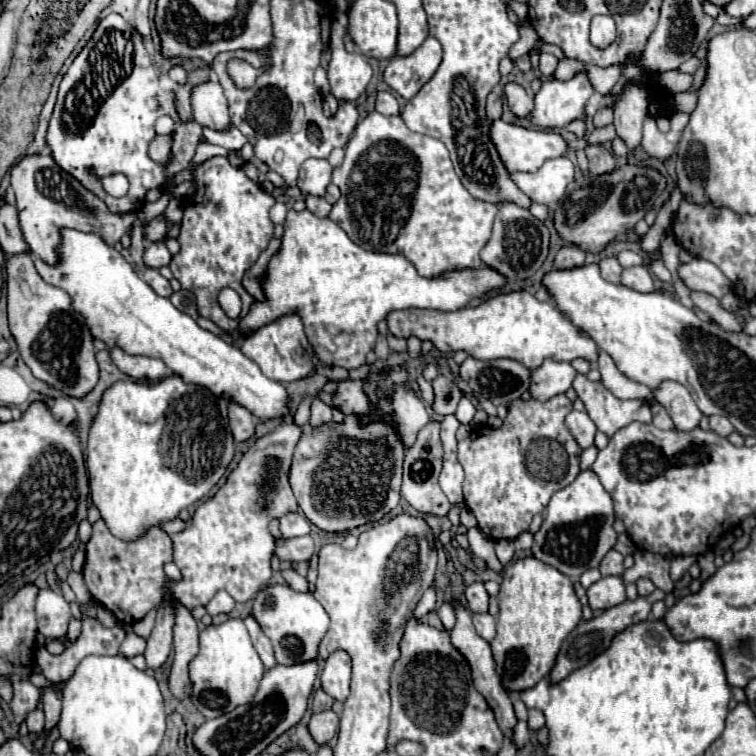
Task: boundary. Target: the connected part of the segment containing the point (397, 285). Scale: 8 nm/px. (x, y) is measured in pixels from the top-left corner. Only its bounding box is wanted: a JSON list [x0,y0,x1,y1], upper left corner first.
[236,209,506,369]

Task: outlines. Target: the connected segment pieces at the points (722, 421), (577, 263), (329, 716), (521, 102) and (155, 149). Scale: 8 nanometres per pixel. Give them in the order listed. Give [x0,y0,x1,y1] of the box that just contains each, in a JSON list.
[[710,415,734,437],[554,245,586,269],[310,711,338,745],[504,83,534,117],[150,135,172,163]]

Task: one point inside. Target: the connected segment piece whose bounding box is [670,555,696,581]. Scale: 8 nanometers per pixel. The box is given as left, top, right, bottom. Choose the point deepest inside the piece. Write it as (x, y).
(680, 565)

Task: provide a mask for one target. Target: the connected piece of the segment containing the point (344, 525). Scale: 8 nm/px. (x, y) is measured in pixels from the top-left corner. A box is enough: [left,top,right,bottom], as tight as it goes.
[290,415,404,533]

